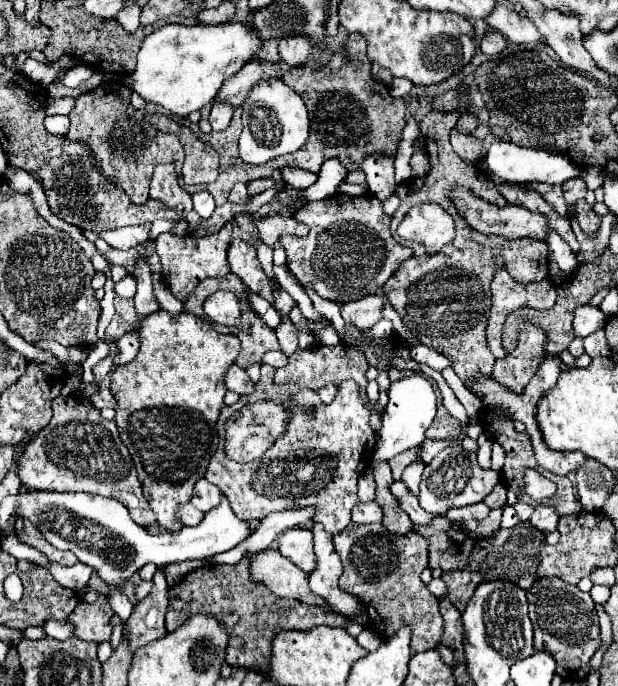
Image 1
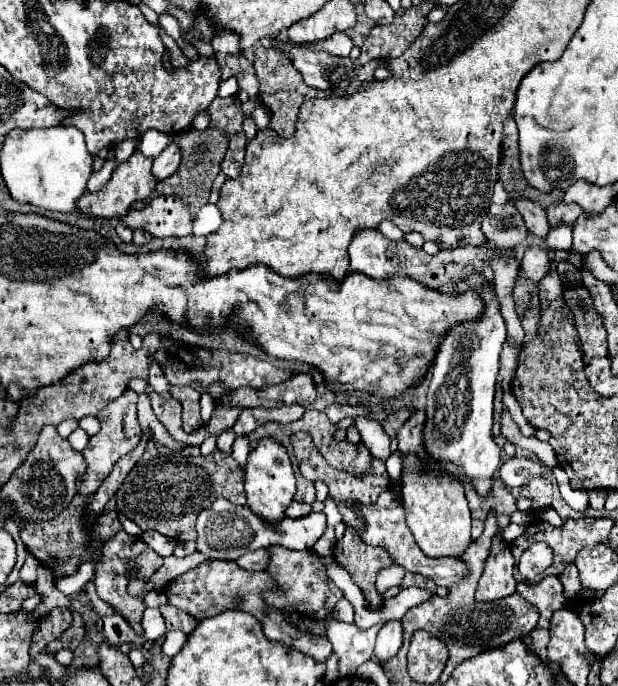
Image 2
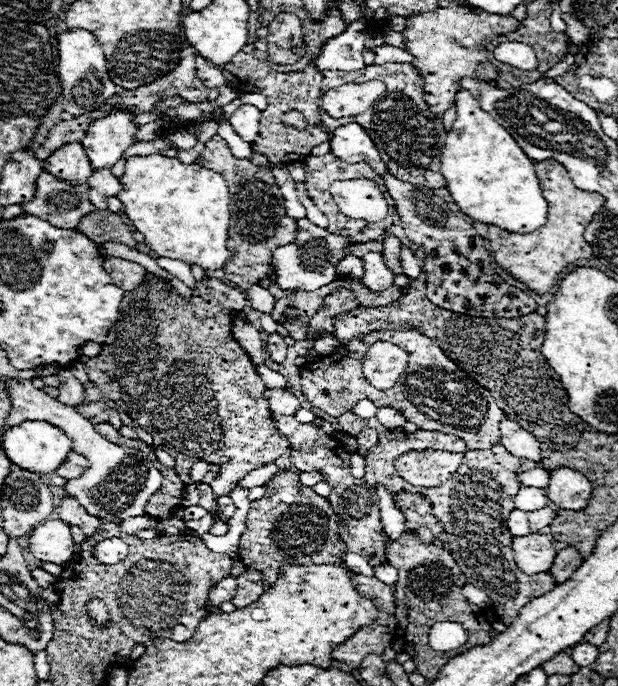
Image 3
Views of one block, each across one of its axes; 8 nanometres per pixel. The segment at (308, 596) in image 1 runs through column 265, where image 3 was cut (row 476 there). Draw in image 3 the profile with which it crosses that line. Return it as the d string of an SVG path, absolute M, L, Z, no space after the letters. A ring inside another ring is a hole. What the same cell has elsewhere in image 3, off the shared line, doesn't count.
M558 468L550 472L546 494L550 502L560 510L582 510L592 496L592 484L584 474L576 470Z

